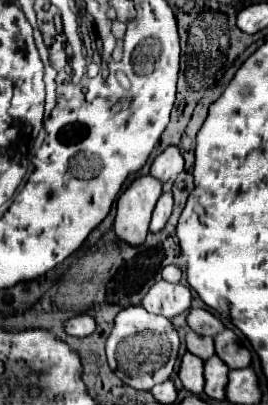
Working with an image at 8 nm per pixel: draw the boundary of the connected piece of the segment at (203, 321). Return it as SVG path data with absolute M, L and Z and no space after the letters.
M191 309L187 313L187 325L199 333L199 335L209 335L215 337L219 331L223 331L223 323L211 315L207 309Z

